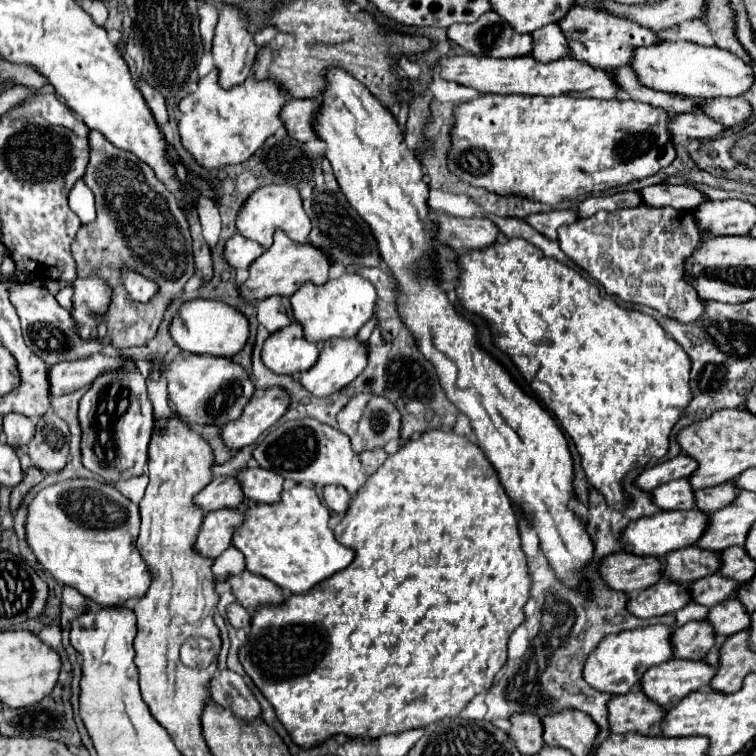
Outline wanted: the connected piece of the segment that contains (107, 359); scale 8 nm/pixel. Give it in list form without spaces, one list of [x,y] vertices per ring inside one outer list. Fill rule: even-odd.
[[[92,354],[84,360],[74,362],[62,362],[48,368],[48,384],[52,384],[50,396],[62,396],[70,394],[82,386],[90,386],[96,376],[120,370],[124,366],[124,360],[120,356],[104,356],[104,354]]]

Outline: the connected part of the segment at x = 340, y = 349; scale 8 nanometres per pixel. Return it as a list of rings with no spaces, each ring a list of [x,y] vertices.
[[[356,338],[328,340],[318,362],[300,374],[300,384],[314,396],[330,396],[348,386],[368,362],[368,350]]]

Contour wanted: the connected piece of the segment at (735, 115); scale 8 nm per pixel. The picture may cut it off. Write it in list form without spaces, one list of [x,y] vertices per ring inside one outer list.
[[[720,98],[720,100],[702,100],[698,112],[706,114],[708,118],[720,122],[722,126],[734,126],[742,124],[750,118],[750,104],[746,98]]]

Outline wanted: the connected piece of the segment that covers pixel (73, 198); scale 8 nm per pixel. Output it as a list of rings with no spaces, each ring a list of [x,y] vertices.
[[[78,180],[70,190],[70,208],[78,214],[82,224],[96,218],[95,196],[82,180]]]

